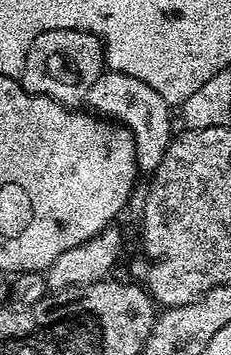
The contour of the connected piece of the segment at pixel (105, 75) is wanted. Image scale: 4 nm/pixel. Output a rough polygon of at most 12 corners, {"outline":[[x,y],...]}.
{"outline":[[104,71],[85,104],[117,119],[152,173],[172,140],[167,102],[132,75]]}

